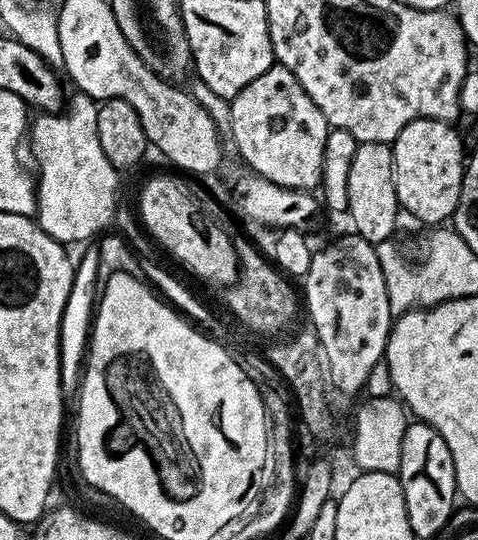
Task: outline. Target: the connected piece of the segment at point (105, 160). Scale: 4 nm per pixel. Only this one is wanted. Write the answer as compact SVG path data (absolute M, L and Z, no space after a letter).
M75 93L75 96L70 96L69 102L66 104L65 110L62 113L39 113L30 120L29 123L29 143L31 139L31 155L33 158L35 158L35 163L37 166L39 166L39 175L37 171L37 194L39 197L39 210L37 212L37 222L39 224L39 227L44 231L45 233L49 233L49 237L53 237L58 243L65 244L69 241L81 241L82 239L91 241L96 238L100 233L106 232L108 228L107 226L112 226L113 220L116 218L116 210L117 210L117 202L115 203L115 198L119 195L119 175L120 172L117 170L117 168L114 167L114 165L109 161L109 157L105 157L105 149L101 149L101 141L97 141L97 113L99 112L99 108L97 106L96 100L91 99L89 96L82 94L82 93Z

